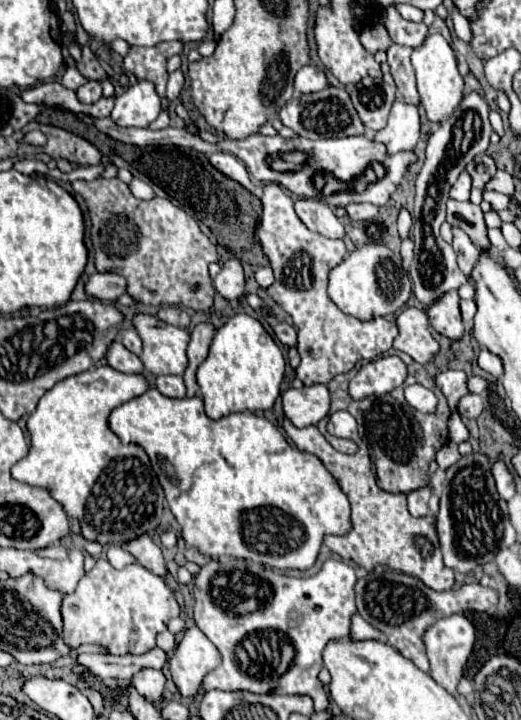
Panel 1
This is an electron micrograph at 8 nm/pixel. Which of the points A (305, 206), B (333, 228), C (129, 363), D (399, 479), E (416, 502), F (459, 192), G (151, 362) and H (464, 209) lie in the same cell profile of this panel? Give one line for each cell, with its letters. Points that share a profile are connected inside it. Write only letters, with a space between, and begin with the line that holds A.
A B
C
D
E
F
G
H

